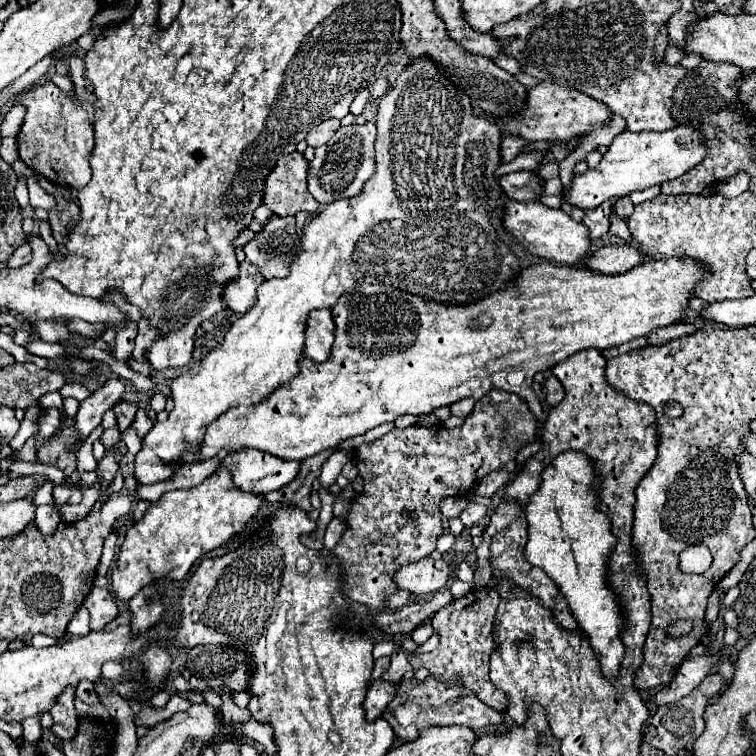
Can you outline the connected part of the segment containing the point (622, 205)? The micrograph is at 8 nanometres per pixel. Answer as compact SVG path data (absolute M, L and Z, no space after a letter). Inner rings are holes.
M624 197L613 205L613 209L621 219L627 219L627 215L631 215L631 211L634 210L634 204L628 197Z

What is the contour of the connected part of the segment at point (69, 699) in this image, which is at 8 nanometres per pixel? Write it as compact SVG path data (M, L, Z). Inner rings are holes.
M63 691L63 695L59 695L59 703L55 703L55 707L49 711L53 717L51 731L65 741L73 739L77 731L77 711L73 707L73 701L75 691Z

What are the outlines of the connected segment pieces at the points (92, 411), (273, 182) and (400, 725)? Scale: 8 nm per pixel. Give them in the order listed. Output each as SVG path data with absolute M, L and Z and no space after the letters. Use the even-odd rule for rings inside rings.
M109 379L103 387L93 391L85 401L79 403L79 411L75 415L75 427L85 439L99 423L105 411L109 411L125 393L125 385L121 379Z
M303 153L281 155L265 179L263 205L279 217L289 217L305 209L317 213L319 203L307 191L307 169L309 161Z
M427 677L425 681L417 681L417 679L405 681L403 679L399 685L399 691L397 691L397 697L389 703L389 707L383 711L381 717L391 723L395 735L401 737L403 741L413 741L419 735L419 731L423 731L427 727L465 725L473 731L483 731L485 727L499 727L501 723L505 723L505 715L487 707L473 691L467 691L465 687L443 685L435 677ZM391 711L393 711L393 717L397 719L397 723L391 723ZM403 721L407 721L407 723L403 723Z

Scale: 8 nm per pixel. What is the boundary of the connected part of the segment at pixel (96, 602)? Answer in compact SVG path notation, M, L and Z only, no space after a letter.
M93 587L83 605L91 613L91 629L95 629L95 631L103 629L111 619L115 619L119 615L119 607L117 607L113 595L101 587Z

